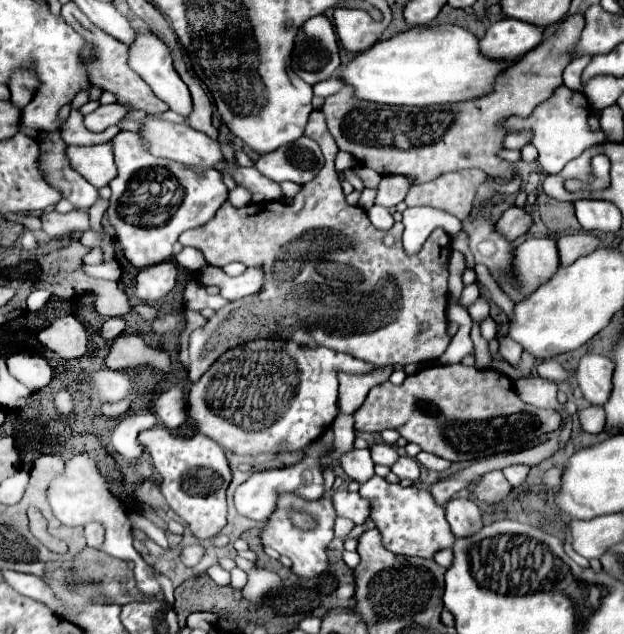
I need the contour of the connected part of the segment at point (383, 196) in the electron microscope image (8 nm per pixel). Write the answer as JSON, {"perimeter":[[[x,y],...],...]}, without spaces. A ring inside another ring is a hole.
{"perimeter":[[[385,175],[377,187],[377,197],[375,197],[375,205],[381,207],[395,207],[397,203],[401,203],[409,191],[413,183],[409,183],[409,179],[405,179],[403,175],[395,175],[389,177]]]}

